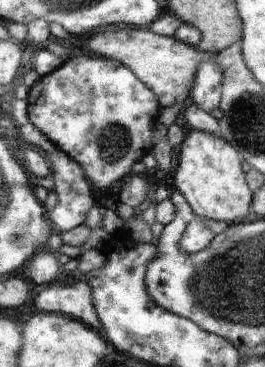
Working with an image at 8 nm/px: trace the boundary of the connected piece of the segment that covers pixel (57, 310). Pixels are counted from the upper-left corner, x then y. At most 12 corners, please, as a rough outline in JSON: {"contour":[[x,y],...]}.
{"contour":[[45,286],[39,312],[82,320],[105,336],[91,287],[72,286]]}

